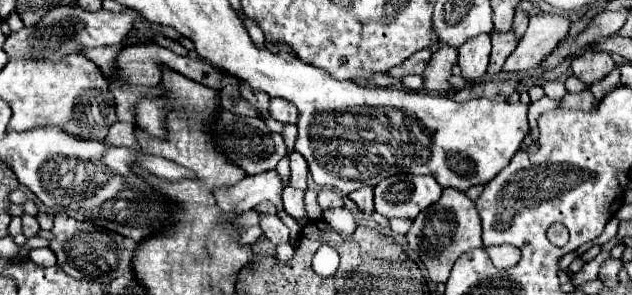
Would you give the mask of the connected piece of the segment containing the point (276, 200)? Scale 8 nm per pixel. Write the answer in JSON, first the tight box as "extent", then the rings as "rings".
{"extent":[215,169,302,244],"rings":[[[273,169],[265,171],[253,177],[241,179],[237,185],[215,191],[217,203],[223,211],[225,219],[235,219],[241,213],[261,205],[263,201],[269,201],[275,205],[277,215],[289,227],[289,243],[294,244],[302,228],[281,208],[283,195],[283,177]]]}

